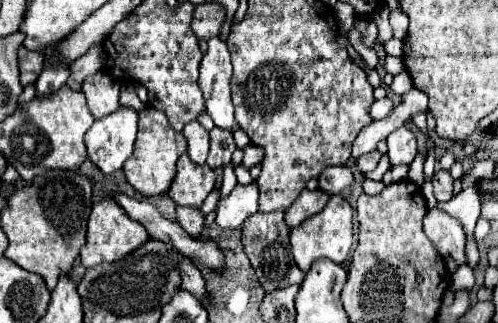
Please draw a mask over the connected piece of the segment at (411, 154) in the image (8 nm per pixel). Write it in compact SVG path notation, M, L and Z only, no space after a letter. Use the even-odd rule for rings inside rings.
M400 127L388 135L388 157L390 165L410 165L416 157L416 137L410 129Z

